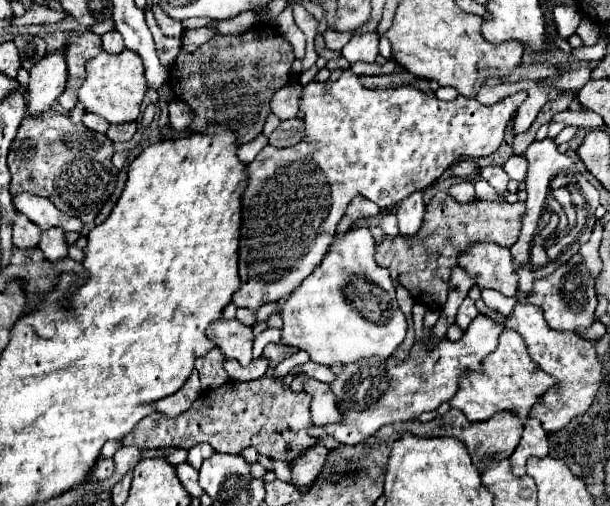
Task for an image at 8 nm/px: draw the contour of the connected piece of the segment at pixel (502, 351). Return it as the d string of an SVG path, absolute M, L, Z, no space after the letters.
M504 330L498 340L498 348L482 360L484 372L464 370L458 382L458 392L450 398L450 406L462 410L464 416L472 422L482 422L496 412L512 410L526 420L530 408L550 386L554 386L554 378L546 372L538 370L530 354L526 352L526 344L516 330Z

